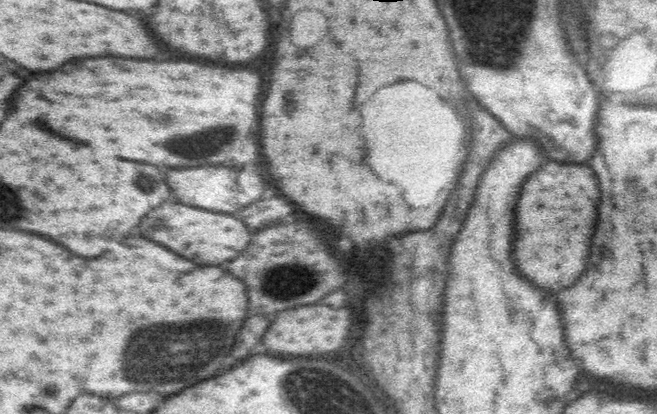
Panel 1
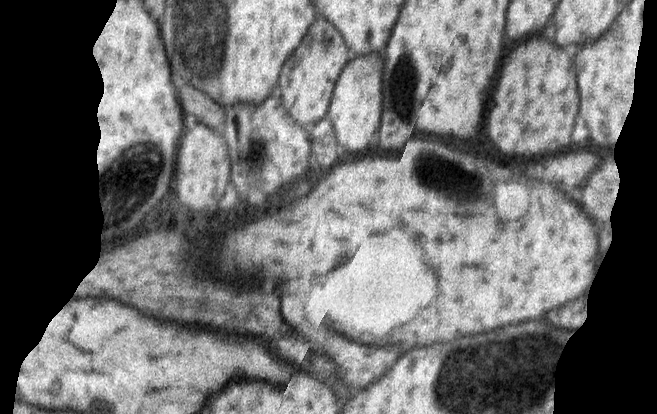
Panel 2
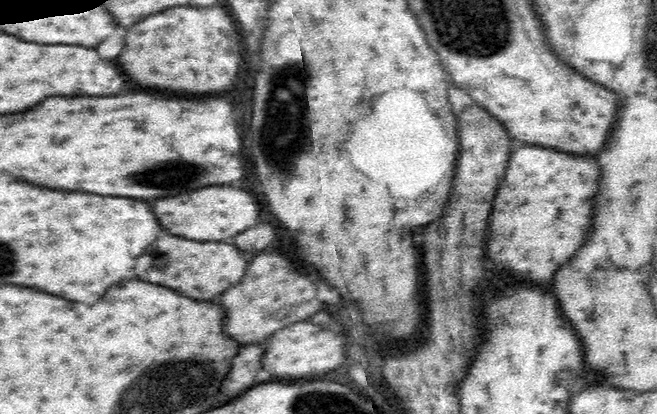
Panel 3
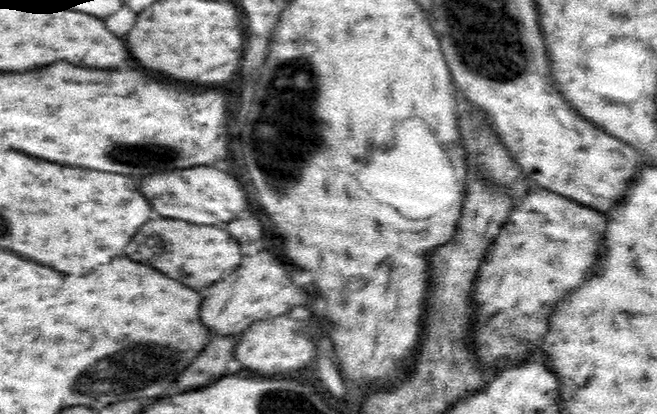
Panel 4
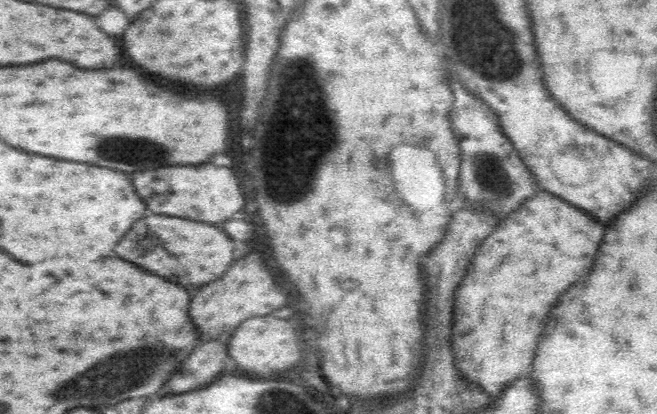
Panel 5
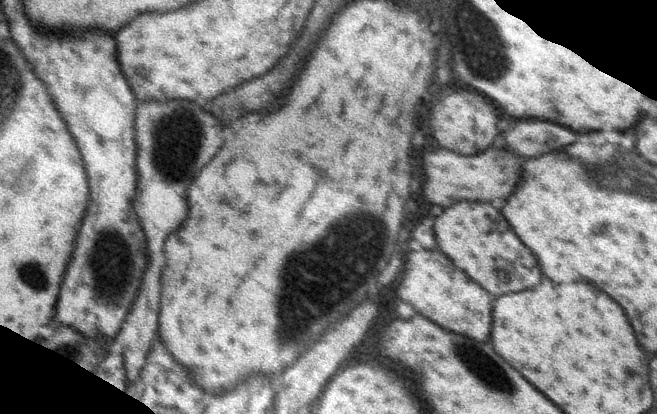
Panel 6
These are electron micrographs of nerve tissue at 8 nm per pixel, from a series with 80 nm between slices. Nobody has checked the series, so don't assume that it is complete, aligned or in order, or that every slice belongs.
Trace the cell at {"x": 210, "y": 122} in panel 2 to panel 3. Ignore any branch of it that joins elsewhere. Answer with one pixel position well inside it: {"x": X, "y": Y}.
{"x": 247, "y": 367}

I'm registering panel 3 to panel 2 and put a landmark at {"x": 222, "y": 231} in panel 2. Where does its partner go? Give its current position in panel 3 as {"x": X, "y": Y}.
{"x": 364, "y": 293}

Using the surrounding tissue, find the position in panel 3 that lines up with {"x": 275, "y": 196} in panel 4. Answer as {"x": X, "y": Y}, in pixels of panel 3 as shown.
{"x": 280, "y": 208}

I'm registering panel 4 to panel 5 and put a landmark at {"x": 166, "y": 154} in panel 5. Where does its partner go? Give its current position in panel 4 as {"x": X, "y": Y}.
{"x": 159, "y": 158}

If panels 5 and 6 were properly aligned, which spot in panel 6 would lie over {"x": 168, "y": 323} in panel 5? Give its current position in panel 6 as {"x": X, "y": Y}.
{"x": 526, "y": 192}

